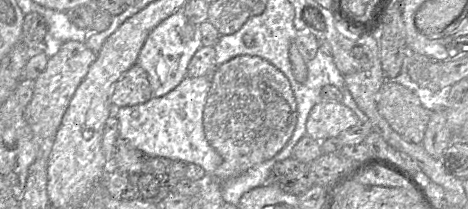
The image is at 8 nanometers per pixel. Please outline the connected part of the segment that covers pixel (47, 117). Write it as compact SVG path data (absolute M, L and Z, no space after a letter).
M67 41L52 44L46 68L35 80L32 100L24 109L27 123L40 140L54 138L77 87L97 56L97 53L83 42Z

